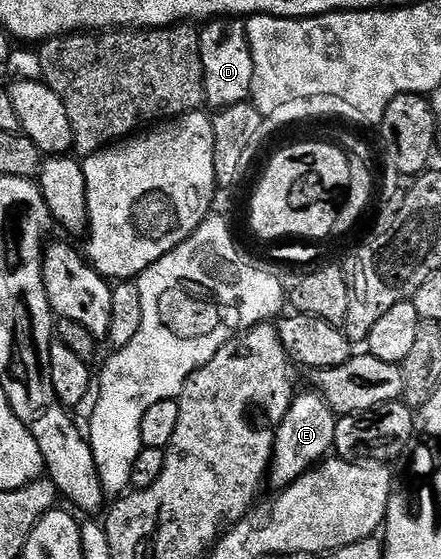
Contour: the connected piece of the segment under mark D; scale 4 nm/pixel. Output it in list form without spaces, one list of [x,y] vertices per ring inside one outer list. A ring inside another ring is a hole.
[[[239,17],[212,19],[200,30],[199,44],[201,65],[205,69],[206,106],[216,112],[248,102],[253,89],[253,53],[249,45],[246,22]]]

